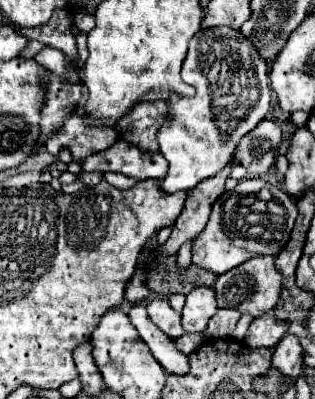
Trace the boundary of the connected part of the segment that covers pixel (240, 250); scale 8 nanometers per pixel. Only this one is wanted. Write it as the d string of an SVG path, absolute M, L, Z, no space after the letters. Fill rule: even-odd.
M243 180L239 190L225 190L211 206L211 216L203 232L193 238L191 252L193 264L213 272L215 276L229 272L231 268L247 262L251 256L271 254L277 256L279 250L289 240L293 222L297 218L295 198L277 186L267 186L271 192L269 200L261 200L255 194L255 180Z

